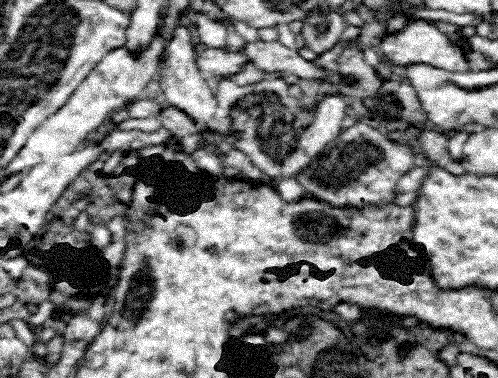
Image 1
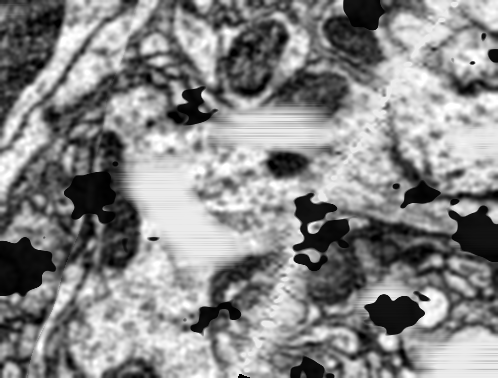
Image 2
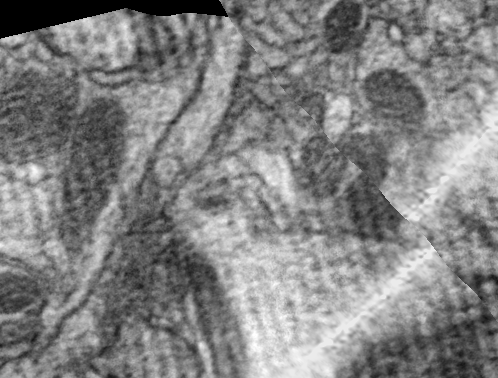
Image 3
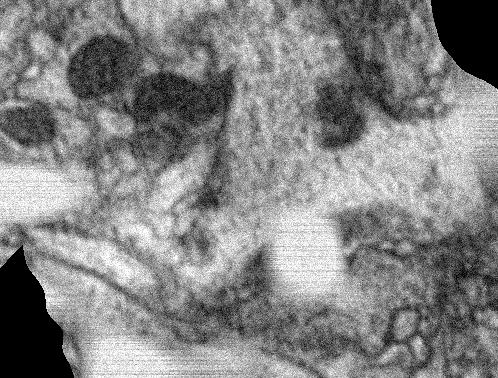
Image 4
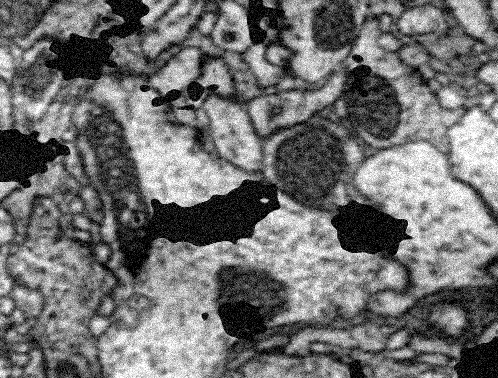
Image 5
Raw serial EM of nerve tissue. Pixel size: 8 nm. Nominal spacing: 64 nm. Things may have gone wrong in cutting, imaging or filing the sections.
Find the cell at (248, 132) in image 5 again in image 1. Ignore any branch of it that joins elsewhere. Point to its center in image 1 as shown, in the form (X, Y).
(183, 88)

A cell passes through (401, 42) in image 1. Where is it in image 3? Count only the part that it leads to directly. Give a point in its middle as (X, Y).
(442, 16)

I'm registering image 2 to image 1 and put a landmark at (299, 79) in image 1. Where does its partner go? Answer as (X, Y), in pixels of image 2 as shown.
(300, 7)

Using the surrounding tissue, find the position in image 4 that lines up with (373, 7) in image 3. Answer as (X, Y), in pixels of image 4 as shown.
(6, 95)

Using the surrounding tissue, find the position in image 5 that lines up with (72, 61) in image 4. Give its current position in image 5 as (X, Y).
(385, 80)

